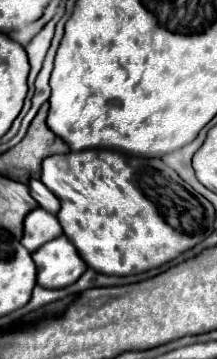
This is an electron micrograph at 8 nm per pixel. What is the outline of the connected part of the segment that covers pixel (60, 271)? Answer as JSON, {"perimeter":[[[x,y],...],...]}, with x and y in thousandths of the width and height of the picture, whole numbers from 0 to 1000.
{"perimeter":[[[286,652],[212,674],[147,708],[175,758],[175,791],[203,802],[304,802],[341,791],[396,752],[332,674]]]}

